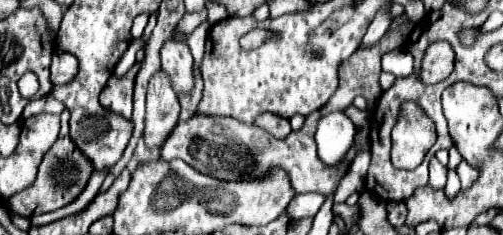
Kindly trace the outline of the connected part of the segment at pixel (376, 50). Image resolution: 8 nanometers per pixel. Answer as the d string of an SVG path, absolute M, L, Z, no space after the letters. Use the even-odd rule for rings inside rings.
M403 25L399 31L393 31L393 33L387 33L383 35L383 39L373 45L371 49L363 49L363 51L357 51L353 53L353 57L349 57L349 61L345 61L345 65L341 65L341 81L339 81L339 89L335 91L335 95L327 101L327 105L321 109L321 115L325 113L331 113L331 111L343 111L347 109L353 99L357 95L363 95L367 99L367 105L369 105L369 113L375 111L377 107L377 101L381 97L381 85L379 85L379 73L381 73L381 55L391 51L391 49L397 49L405 43L409 35L409 25Z

